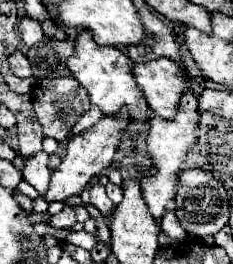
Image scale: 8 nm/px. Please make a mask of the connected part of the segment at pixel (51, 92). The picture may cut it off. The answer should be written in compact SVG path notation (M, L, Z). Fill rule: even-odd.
M45 78L33 86L33 110L43 126L43 134L63 142L81 118L75 110L89 110L87 90L75 78Z

